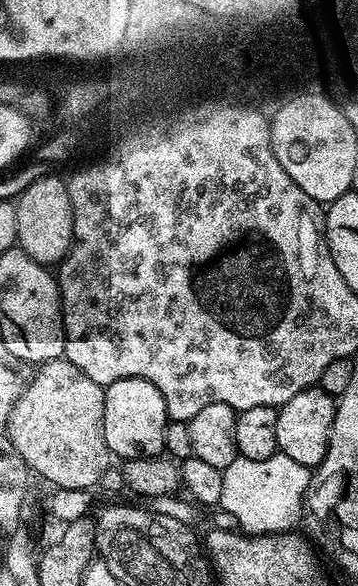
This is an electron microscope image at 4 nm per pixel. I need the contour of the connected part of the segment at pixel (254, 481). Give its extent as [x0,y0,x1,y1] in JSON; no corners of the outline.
[219,452,313,538]

